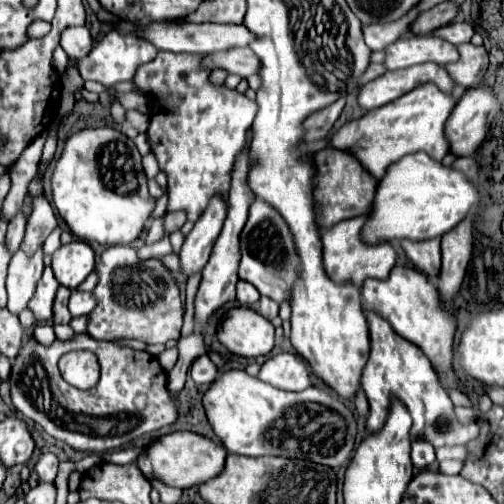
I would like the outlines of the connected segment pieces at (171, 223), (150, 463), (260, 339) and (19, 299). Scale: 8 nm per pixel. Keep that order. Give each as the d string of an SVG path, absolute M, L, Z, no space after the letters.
M167 213L163 217L163 229L165 229L165 233L173 233L173 231L181 229L183 223L185 223L183 221L183 213Z
M175 431L169 435L163 435L153 445L145 449L145 453L137 459L139 469L143 469L145 477L159 477L163 483L179 489L189 489L195 485L201 485L209 481L211 477L217 477L225 467L227 451L223 445L193 433L193 431Z
M233 307L227 313L217 329L217 337L231 353L245 359L269 355L275 347L275 327L271 321L243 307Z
M17 251L9 263L7 275L7 309L13 315L19 315L27 309L29 301L35 295L37 281L43 275L43 251L35 253L35 257L27 257L23 251Z

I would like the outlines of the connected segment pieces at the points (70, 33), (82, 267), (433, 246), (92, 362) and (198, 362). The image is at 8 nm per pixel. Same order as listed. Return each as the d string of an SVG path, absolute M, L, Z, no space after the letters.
M67 27L67 29L63 29L61 47L65 49L65 53L71 59L85 57L93 47L93 39L89 35L89 29L87 27Z
M73 241L69 245L61 245L53 253L53 265L51 267L53 267L55 279L73 291L93 271L95 253L85 241Z
M441 237L437 239L425 239L425 241L411 241L411 239L401 239L399 241L407 257L415 263L415 267L431 277L439 275L441 269Z
M71 351L59 361L61 375L77 389L91 389L99 383L99 363L91 351Z
M201 355L191 365L191 377L195 383L213 383L217 377L217 367L211 363L207 355Z

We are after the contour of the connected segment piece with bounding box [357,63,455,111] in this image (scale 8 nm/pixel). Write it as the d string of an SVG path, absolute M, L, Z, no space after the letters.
M423 63L423 65L407 67L407 69L387 71L381 77L369 81L367 85L361 87L357 103L363 111L371 111L395 101L397 97L405 95L407 91L427 81L435 83L445 93L451 93L455 87L455 83L451 81L451 77L447 77L447 71L443 67L435 63Z

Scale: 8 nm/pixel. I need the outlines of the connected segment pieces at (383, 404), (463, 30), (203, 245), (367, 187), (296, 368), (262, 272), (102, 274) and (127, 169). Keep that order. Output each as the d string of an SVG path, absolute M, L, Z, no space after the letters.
M375 313L367 315L369 323L369 339L371 339L371 353L369 361L363 369L363 379L361 385L367 393L371 411L367 417L367 431L377 433L383 429L387 417L389 417L389 407L391 401L397 399L405 405L405 409L413 417L413 427L411 427L411 441L427 441L435 449L439 447L453 447L453 445L465 445L467 441L475 439L479 435L479 427L475 423L463 425L457 415L455 407L445 393L445 389L439 383L439 377L435 375L435 369L431 361L423 355L423 351L417 349L417 345L409 343L407 339L399 337L387 321L381 317L375 317Z
M451 23L451 25L445 25L445 27L439 27L433 31L435 37L439 39L445 39L453 45L459 45L459 43L467 43L471 37L473 37L475 29L473 25L469 23Z
M215 197L215 201L211 201L211 205L205 209L203 217L199 217L199 221L195 223L193 231L185 237L185 243L179 251L179 265L185 277L199 273L207 265L213 243L221 233L225 217L227 205L223 205L223 201Z
M323 147L315 153L315 167L319 169L319 205L323 205L323 209L319 209L319 221L323 221L323 229L329 229L339 221L371 213L379 181L355 155L335 147Z
M279 353L269 357L259 371L259 379L283 391L303 391L313 385L307 363L293 353Z
M259 199L253 201L247 223L241 231L239 279L249 281L261 295L271 297L277 303L289 299L291 281L295 281L295 247L291 241L291 233L279 213L275 213L275 209Z
M109 247L97 263L99 283L95 297L99 305L91 311L87 333L97 341L139 339L145 343L167 343L179 339L183 325L183 305L173 275L157 259L139 261L131 247Z
M111 127L83 129L65 141L63 153L53 169L51 191L55 207L73 235L101 245L133 243L155 207L147 191L147 177L135 143Z

